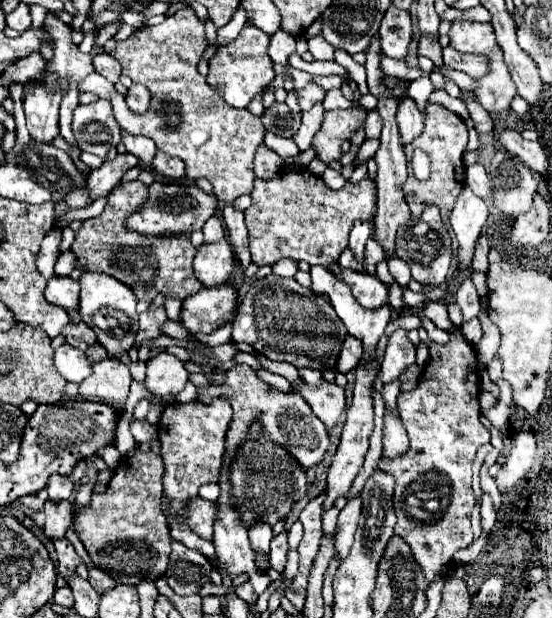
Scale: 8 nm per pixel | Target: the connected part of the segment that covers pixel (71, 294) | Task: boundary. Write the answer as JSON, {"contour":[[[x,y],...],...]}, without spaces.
{"contour":[[[53,277],[47,283],[45,299],[51,305],[63,307],[65,311],[77,311],[79,309],[79,283],[69,277]]]}

